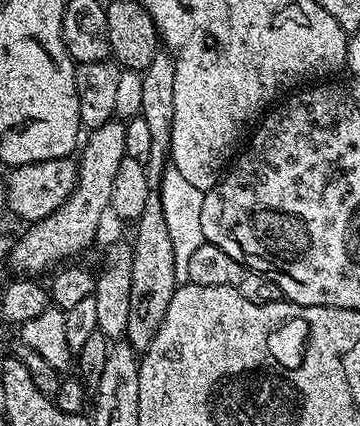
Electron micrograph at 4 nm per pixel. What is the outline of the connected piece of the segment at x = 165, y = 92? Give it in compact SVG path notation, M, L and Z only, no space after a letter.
M160 50L149 62L149 66L141 74L141 110L139 115L145 118L150 131L147 181L153 191L145 198L145 210L141 210L138 220L134 221L135 240L130 241L133 254L133 270L131 271L131 289L129 290L129 326L127 339L135 351L143 353L157 338L157 330L161 330L161 322L165 322L165 310L169 310L169 302L173 302L173 294L177 287L175 271L177 265L173 254L173 240L169 238L169 228L165 223L165 210L161 210L161 198L158 191L161 186L163 172L169 167L171 158L171 131L173 130L173 70L175 62L171 53Z

